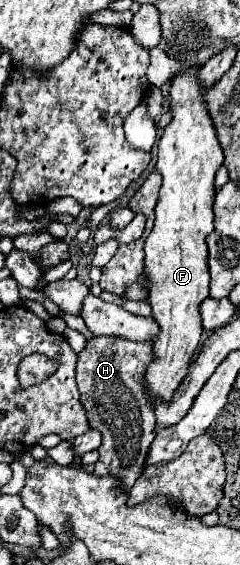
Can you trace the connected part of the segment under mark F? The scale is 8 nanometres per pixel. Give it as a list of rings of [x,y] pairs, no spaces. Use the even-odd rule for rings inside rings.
[[[192,66],[186,72],[178,72],[170,80],[170,90],[168,90],[168,100],[170,100],[170,112],[172,112],[172,122],[164,128],[164,134],[158,142],[158,162],[156,170],[162,174],[162,188],[160,188],[160,200],[156,204],[156,220],[154,220],[154,230],[146,238],[146,274],[152,280],[150,286],[150,306],[152,306],[152,316],[160,324],[160,334],[156,336],[154,344],[154,354],[156,362],[150,364],[146,372],[146,384],[150,386],[152,398],[160,396],[164,400],[172,398],[174,388],[182,382],[182,378],[188,372],[190,358],[200,342],[202,326],[200,326],[200,304],[208,296],[208,284],[210,284],[210,272],[208,272],[208,246],[206,246],[206,236],[214,230],[214,198],[216,198],[216,186],[214,186],[214,176],[218,168],[224,164],[224,150],[218,142],[214,122],[208,114],[206,106],[206,88],[200,78],[198,78],[200,66]]]

